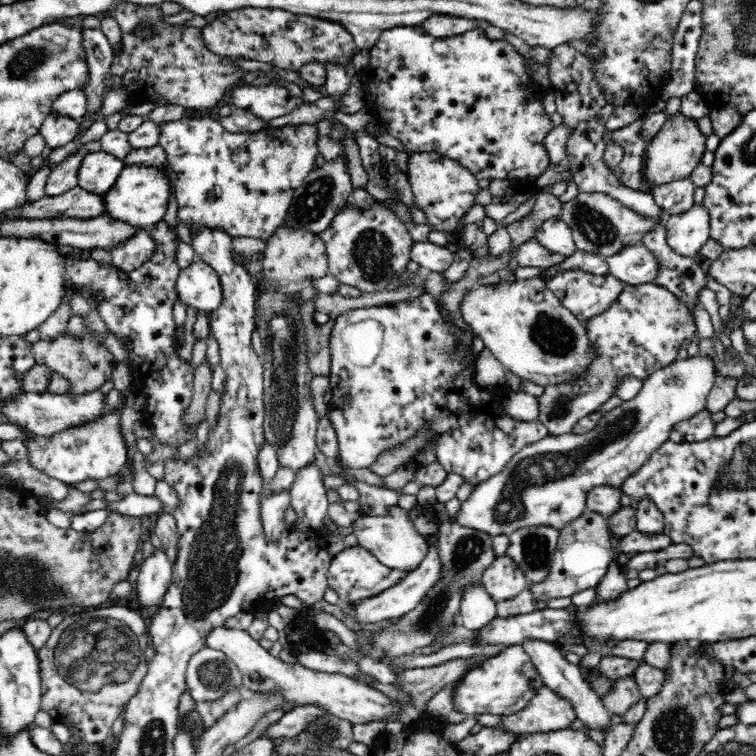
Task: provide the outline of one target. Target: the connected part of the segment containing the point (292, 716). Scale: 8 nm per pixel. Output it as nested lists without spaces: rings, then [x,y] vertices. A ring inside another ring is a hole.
[[[316,705],[296,707],[285,713],[276,724],[268,726],[264,735],[268,738],[295,737],[306,732],[310,724],[322,718],[328,711]]]

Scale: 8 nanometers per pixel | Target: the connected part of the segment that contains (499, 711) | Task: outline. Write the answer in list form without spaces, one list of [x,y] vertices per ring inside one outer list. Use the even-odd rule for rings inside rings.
[[[522,645],[506,647],[500,654],[467,670],[460,678],[453,697],[454,705],[466,716],[492,714],[506,717],[526,708],[529,701],[544,687],[540,673]]]

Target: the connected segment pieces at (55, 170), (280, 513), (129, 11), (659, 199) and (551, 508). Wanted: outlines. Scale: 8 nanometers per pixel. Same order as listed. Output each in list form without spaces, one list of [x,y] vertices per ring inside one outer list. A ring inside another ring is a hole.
[[[78,151],[68,155],[63,161],[52,166],[45,186],[47,195],[61,195],[73,188],[78,182],[78,170],[86,151]]]
[[[289,490],[268,493],[260,502],[260,516],[262,529],[266,541],[277,541],[277,538],[286,530],[284,512],[290,508]]]
[[[119,1],[113,11],[122,31],[121,49],[113,55],[112,66],[105,74],[105,86],[121,86],[127,94],[126,103],[151,101],[155,104],[164,100],[164,105],[176,104],[194,110],[214,110],[217,105],[222,106],[221,102],[234,86],[249,80],[252,75],[234,63],[238,62],[238,57],[220,56],[208,50],[204,45],[201,28],[184,23],[163,24],[165,15],[158,4],[137,6]],[[142,21],[160,24],[161,33],[149,39],[134,35],[134,28]]]
[[[690,177],[673,180],[654,186],[652,193],[654,201],[665,217],[674,216],[690,210],[694,204],[694,190],[699,188],[692,184]]]
[[[700,354],[694,358],[683,356],[666,368],[656,370],[644,380],[640,392],[632,400],[624,401],[620,406],[604,413],[604,418],[596,428],[584,434],[549,434],[538,442],[524,446],[511,458],[502,472],[471,488],[469,497],[461,501],[458,514],[449,517],[448,521],[484,531],[492,536],[509,536],[519,528],[534,525],[548,525],[556,529],[568,527],[574,519],[586,512],[585,498],[588,491],[594,486],[622,487],[628,475],[649,461],[650,455],[669,440],[670,429],[677,422],[692,418],[706,407],[706,398],[714,386],[716,374],[713,360]]]

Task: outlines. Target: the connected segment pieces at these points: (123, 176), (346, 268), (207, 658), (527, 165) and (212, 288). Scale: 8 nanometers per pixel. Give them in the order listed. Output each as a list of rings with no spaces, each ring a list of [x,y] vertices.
[[[131,164],[125,165],[124,170],[121,170],[116,184],[108,190],[106,194],[102,194],[101,198],[105,203],[105,214],[115,220],[130,224],[135,228],[150,228],[164,220],[165,213],[170,200],[170,178],[168,177],[166,167],[159,168],[155,166]]]
[[[380,201],[372,203],[366,211],[359,210],[353,204],[343,207],[326,231],[319,234],[327,247],[329,273],[342,285],[370,294],[395,288],[397,278],[405,275],[415,244],[405,223]]]
[[[202,647],[191,656],[186,684],[194,701],[220,700],[232,690],[244,687],[239,668],[221,650]]]
[[[421,25],[418,26],[397,26],[385,30],[376,41],[376,44],[369,49],[370,60],[368,65],[360,72],[362,78],[362,90],[365,94],[365,106],[372,112],[372,115],[385,124],[388,134],[394,138],[398,138],[402,142],[405,152],[412,155],[413,153],[436,152],[458,161],[462,166],[472,171],[472,174],[477,179],[487,178],[491,180],[509,180],[513,184],[519,180],[524,180],[526,183],[534,183],[536,179],[548,170],[550,166],[550,155],[544,146],[546,134],[554,128],[550,115],[546,113],[542,105],[543,94],[540,94],[540,87],[537,85],[530,74],[526,71],[526,61],[520,55],[516,48],[512,47],[506,39],[491,39],[486,36],[486,33],[479,27],[474,30],[457,34],[456,36],[446,38],[436,38],[430,36]]]
[[[197,258],[188,268],[181,270],[175,290],[181,304],[197,311],[210,313],[222,304],[219,275],[206,262]]]

